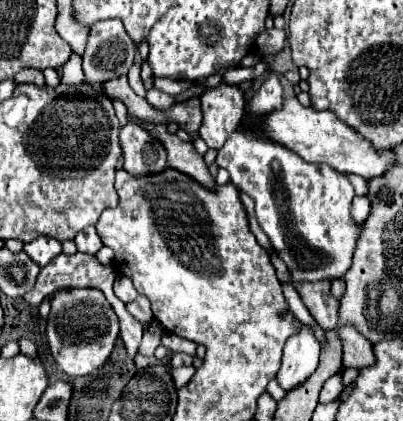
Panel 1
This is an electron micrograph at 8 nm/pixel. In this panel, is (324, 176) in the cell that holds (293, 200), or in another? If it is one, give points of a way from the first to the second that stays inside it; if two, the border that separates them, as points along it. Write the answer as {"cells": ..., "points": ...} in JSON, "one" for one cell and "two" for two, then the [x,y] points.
{"cells":"one","points":[[304,209],[322,180],[326,177]]}

